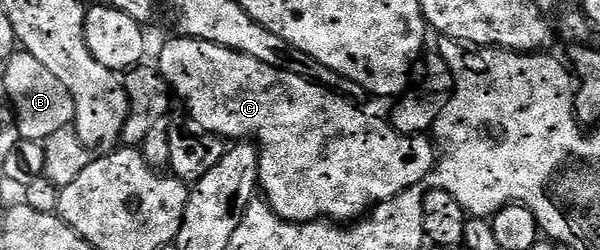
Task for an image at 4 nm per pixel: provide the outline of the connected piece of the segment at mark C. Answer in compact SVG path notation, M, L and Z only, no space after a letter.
M176 37L169 39L161 47L161 56L155 60L155 66L163 78L168 81L172 94L177 95L185 102L189 110L188 118L199 124L203 129L221 136L226 141L255 141L261 152L261 178L259 180L260 190L263 198L269 204L269 208L280 219L289 223L316 223L318 221L332 221L338 225L357 221L366 213L373 210L379 203L385 203L394 199L399 193L403 193L409 187L419 187L424 184L425 178L433 171L439 158L439 152L432 138L425 135L404 135L393 128L392 122L376 119L368 115L354 100L347 99L343 95L322 87L320 83L312 83L303 77L295 77L295 73L283 73L283 69L275 69L271 65L263 65L263 61L255 61L255 57L247 57L238 51L227 49L223 45L215 45L211 41L202 39L186 39Z

